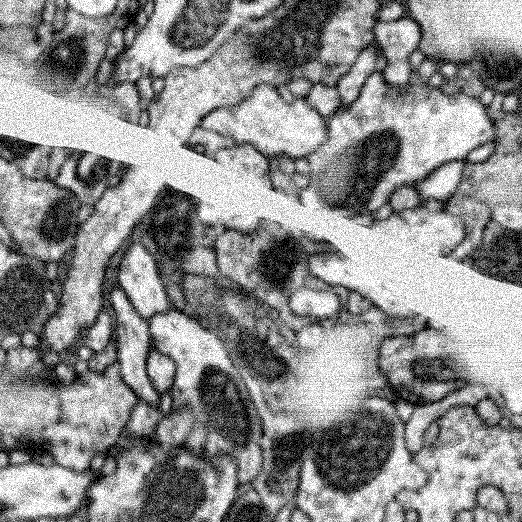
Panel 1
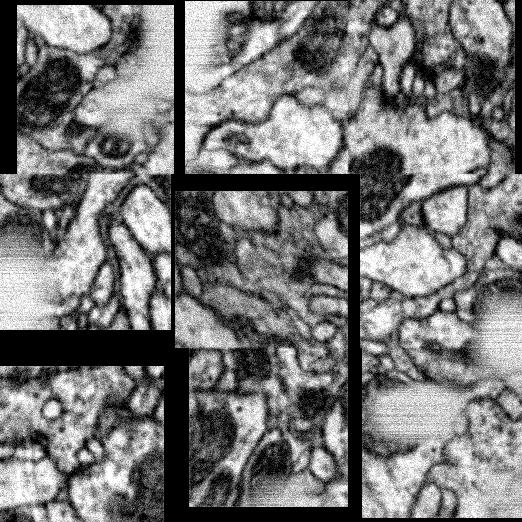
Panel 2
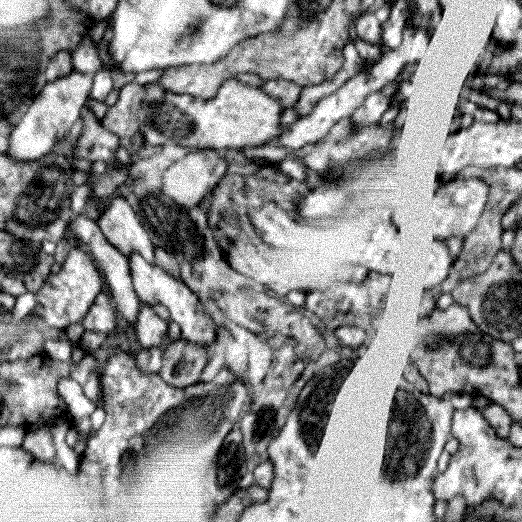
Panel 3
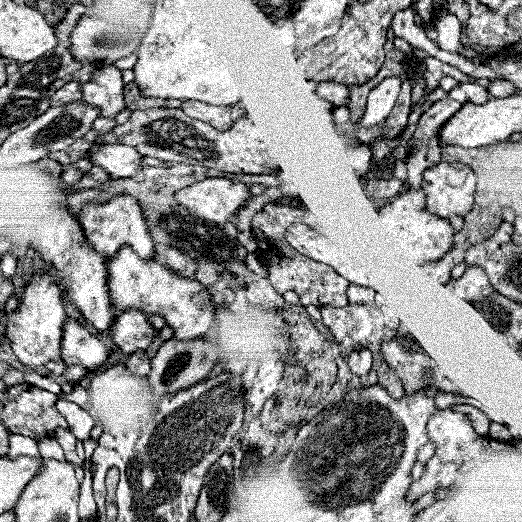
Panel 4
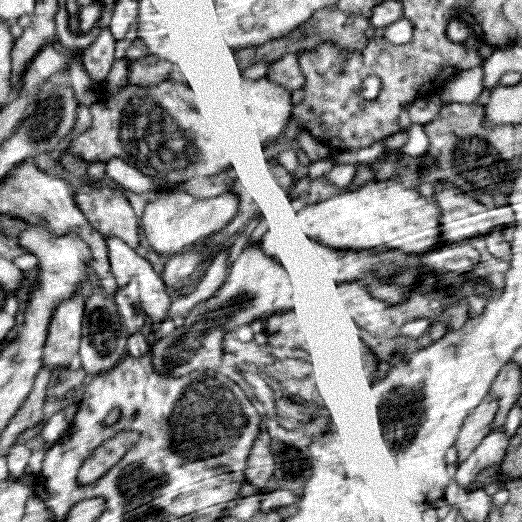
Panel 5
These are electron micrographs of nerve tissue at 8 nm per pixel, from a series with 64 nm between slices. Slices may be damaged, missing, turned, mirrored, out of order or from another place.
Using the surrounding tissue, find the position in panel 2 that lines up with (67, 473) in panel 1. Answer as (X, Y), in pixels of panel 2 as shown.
(56, 466)

